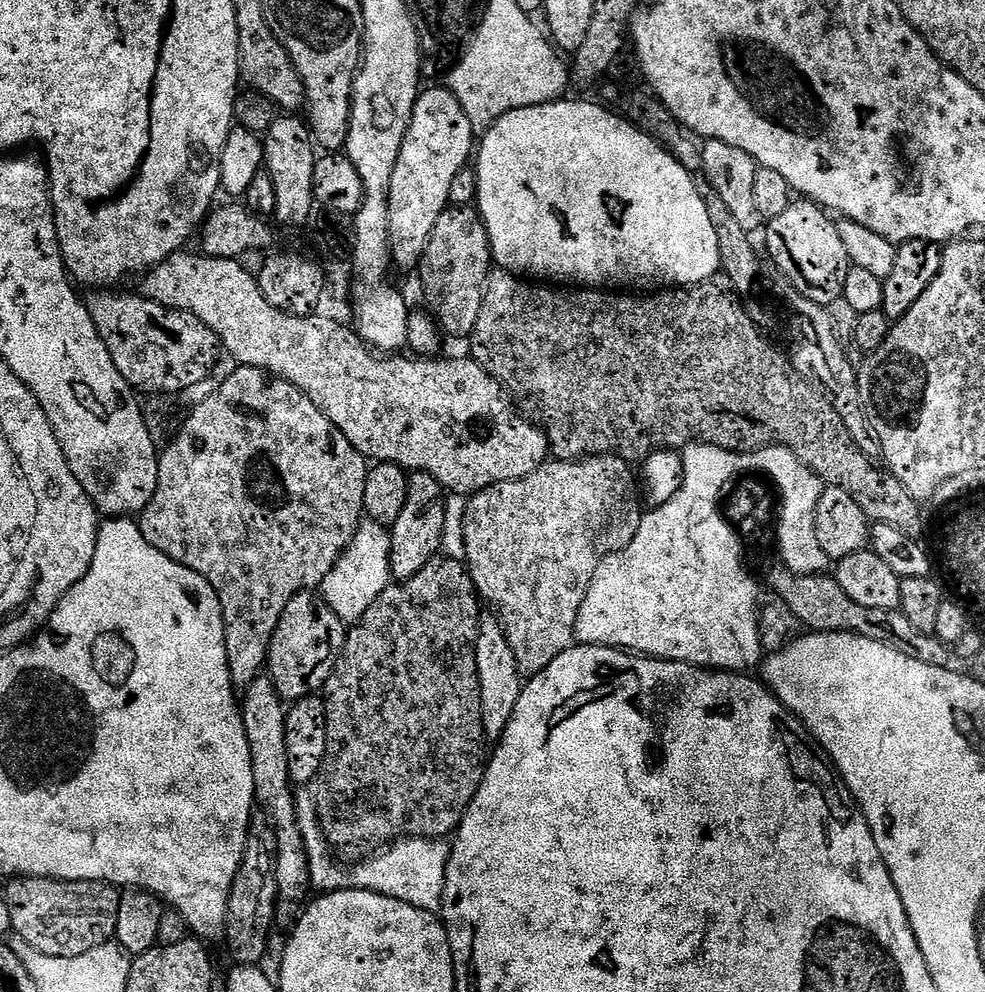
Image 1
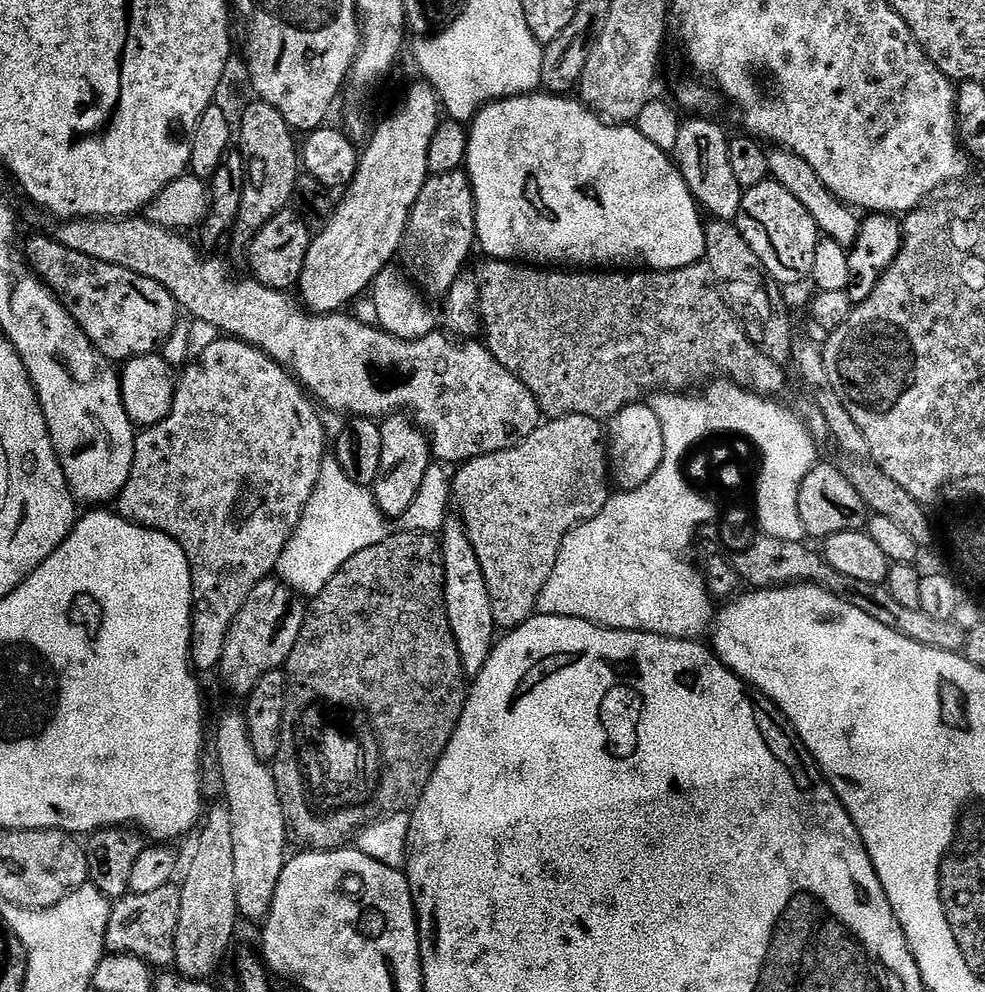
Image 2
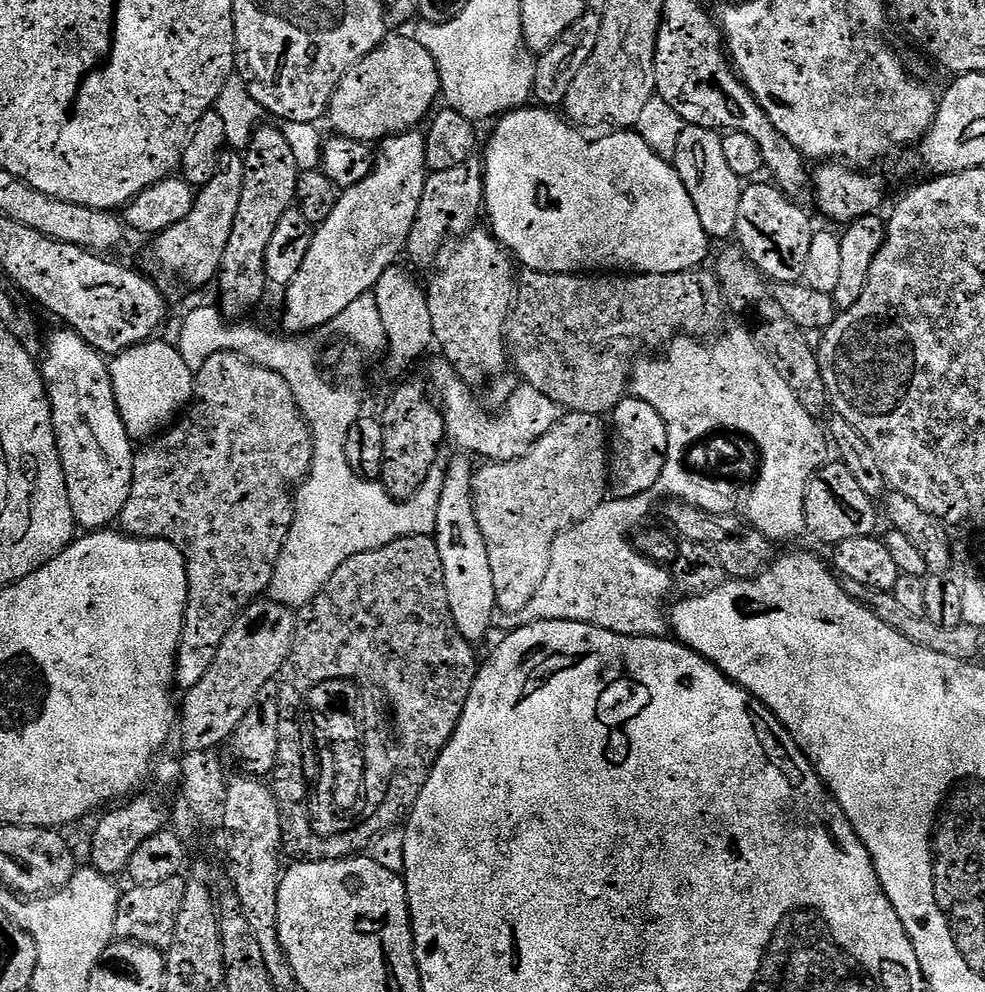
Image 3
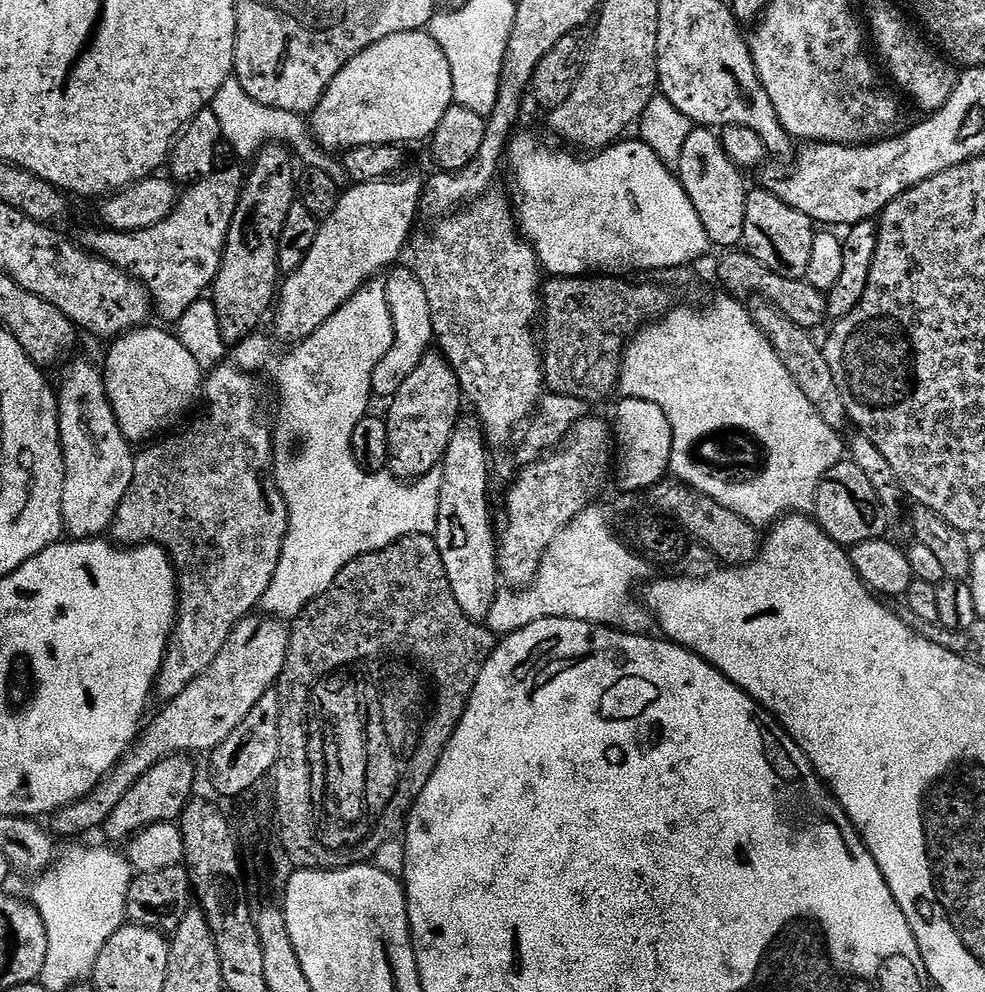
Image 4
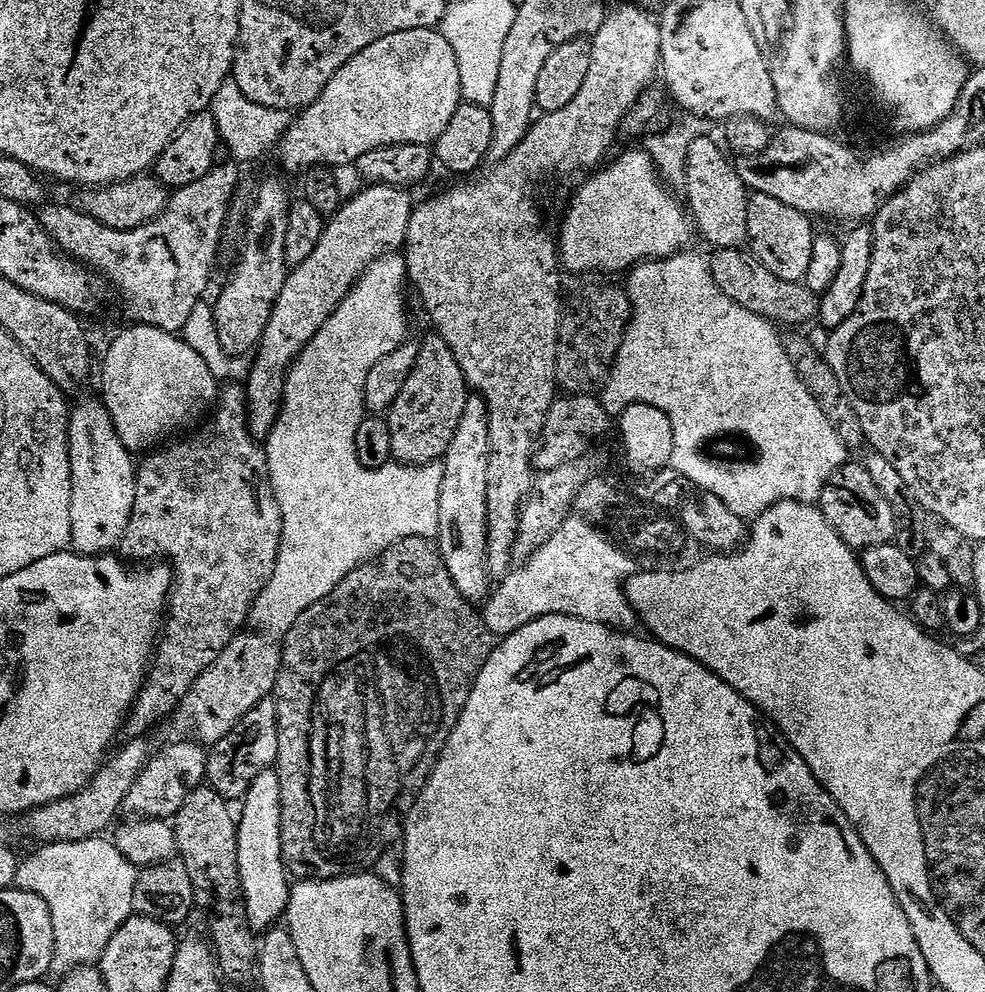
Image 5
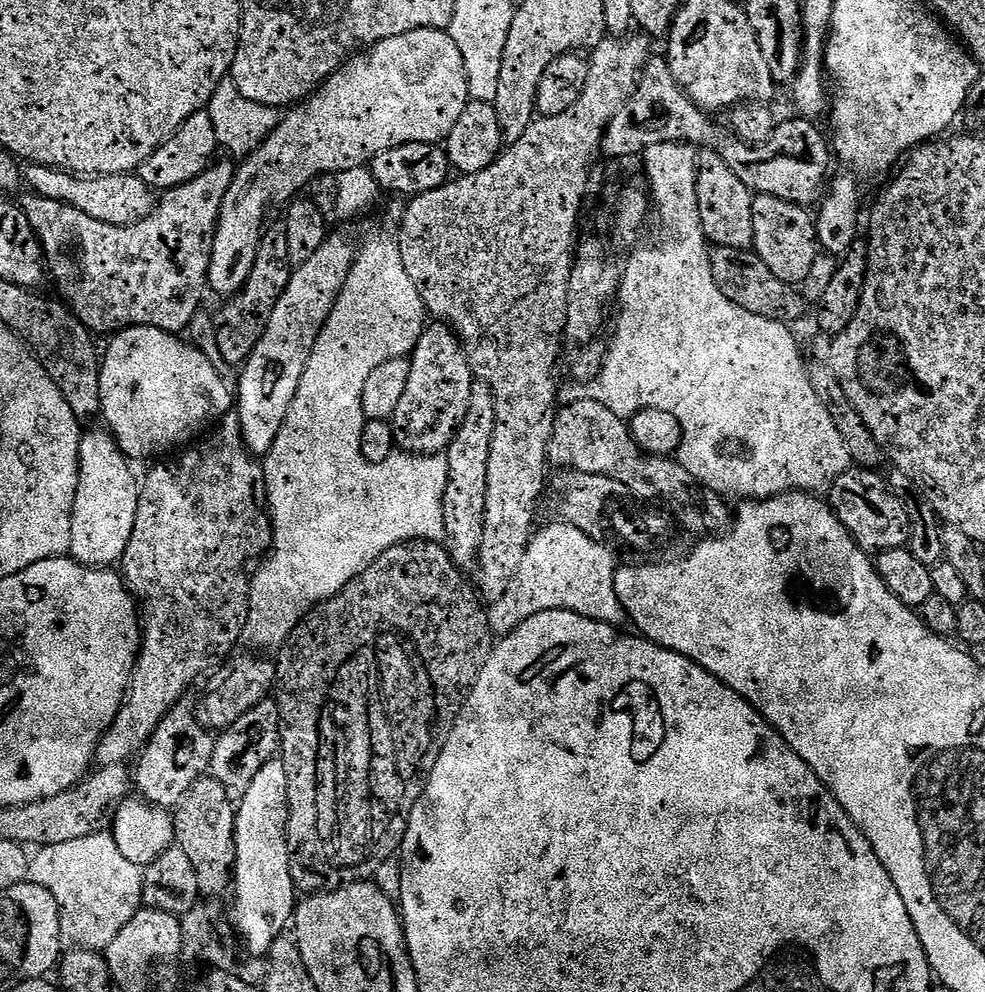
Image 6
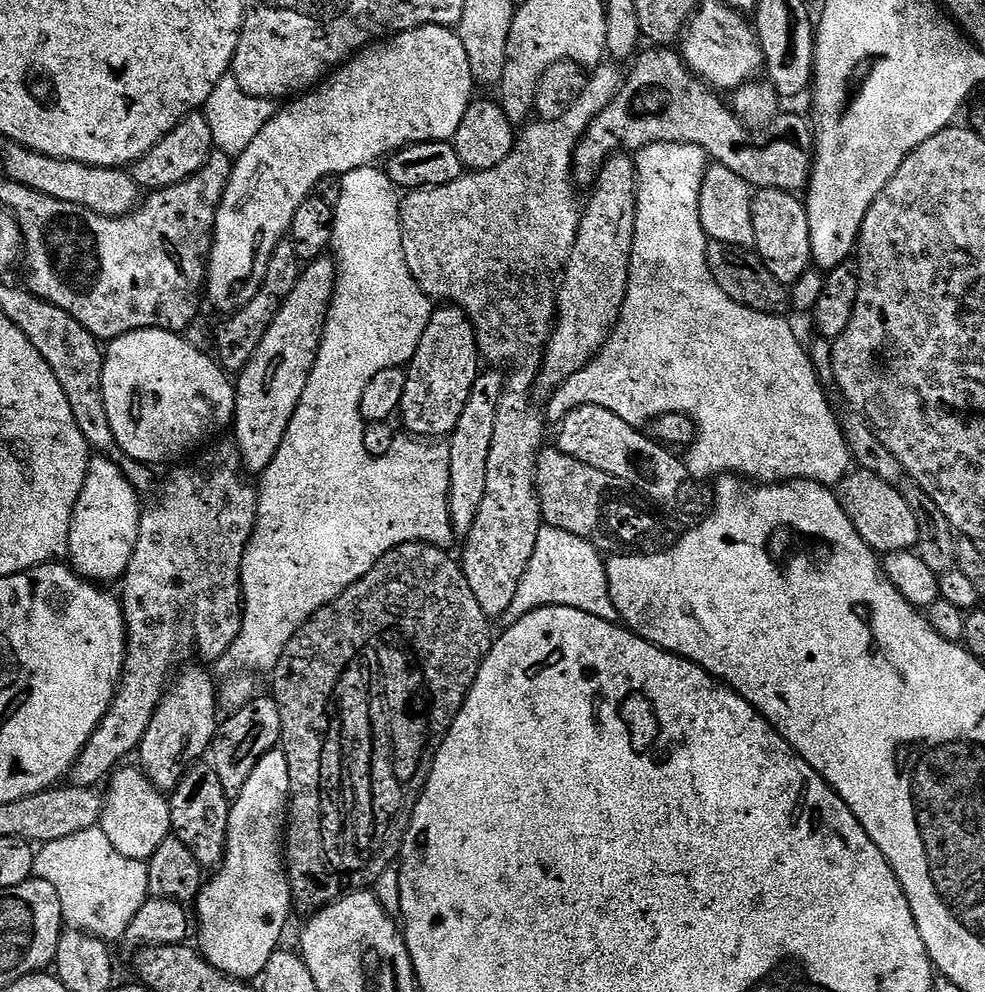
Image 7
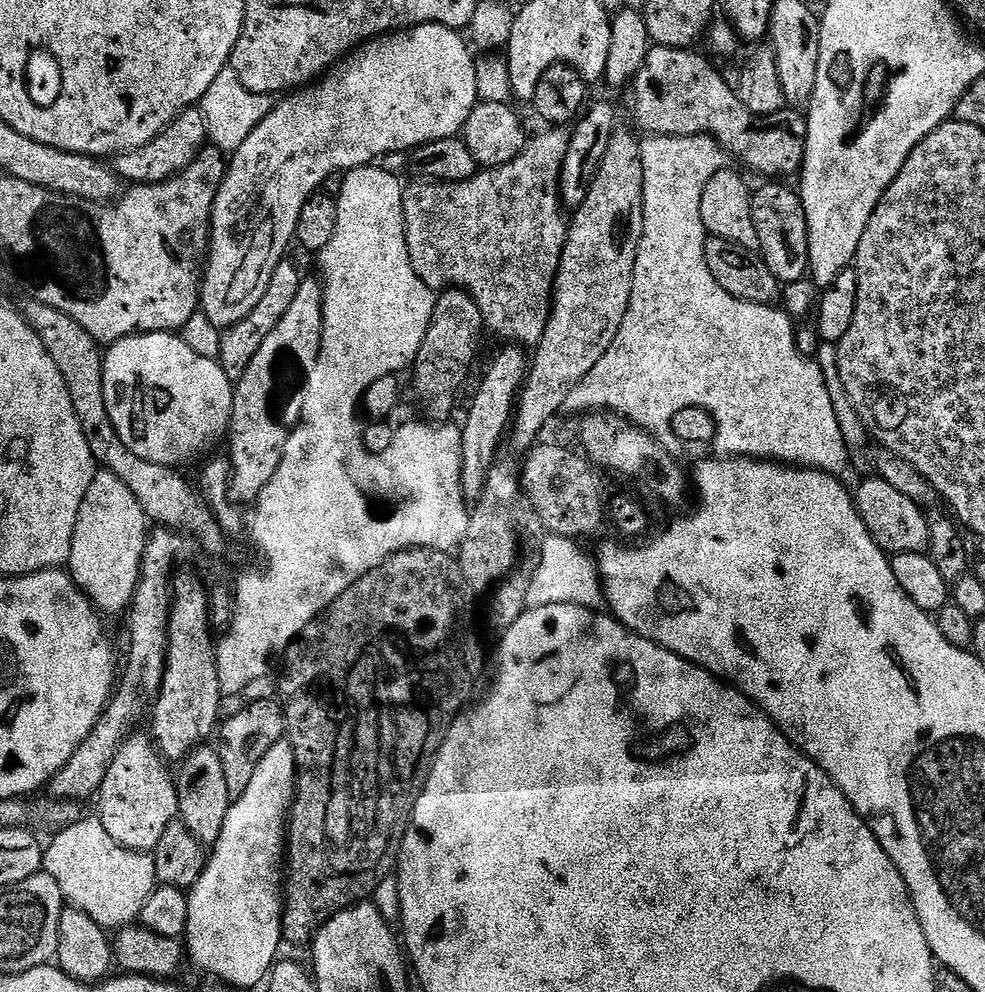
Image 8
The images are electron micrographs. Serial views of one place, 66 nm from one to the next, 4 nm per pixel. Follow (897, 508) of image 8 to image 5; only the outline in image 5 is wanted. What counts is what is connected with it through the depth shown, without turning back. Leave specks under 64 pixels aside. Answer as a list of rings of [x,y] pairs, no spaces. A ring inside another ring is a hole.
[[[849,462],[823,488],[818,507],[843,541],[853,550],[863,552],[867,548],[893,543],[897,539],[898,522],[889,500],[875,476],[873,478],[862,465]]]

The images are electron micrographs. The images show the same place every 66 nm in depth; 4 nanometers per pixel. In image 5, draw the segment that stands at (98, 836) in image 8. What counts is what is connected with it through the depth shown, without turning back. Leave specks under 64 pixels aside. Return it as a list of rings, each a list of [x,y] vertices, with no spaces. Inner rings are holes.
[[[93,838],[82,842],[62,842],[37,847],[37,852],[29,860],[21,863],[16,875],[15,887],[24,892],[33,892],[42,897],[50,910],[54,922],[54,942],[56,943],[55,963],[64,966],[92,966],[99,961],[106,950],[110,938],[134,914],[134,886],[138,869],[116,848],[108,838]]]

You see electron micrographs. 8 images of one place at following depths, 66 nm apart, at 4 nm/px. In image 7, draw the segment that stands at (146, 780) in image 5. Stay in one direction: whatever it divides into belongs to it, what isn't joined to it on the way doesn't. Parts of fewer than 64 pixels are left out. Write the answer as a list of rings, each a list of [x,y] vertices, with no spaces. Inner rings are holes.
[[[188,668],[178,676],[138,749],[139,767],[154,787],[165,794],[175,792],[190,769],[209,755],[218,727],[217,681],[212,681],[211,674],[204,668]]]

